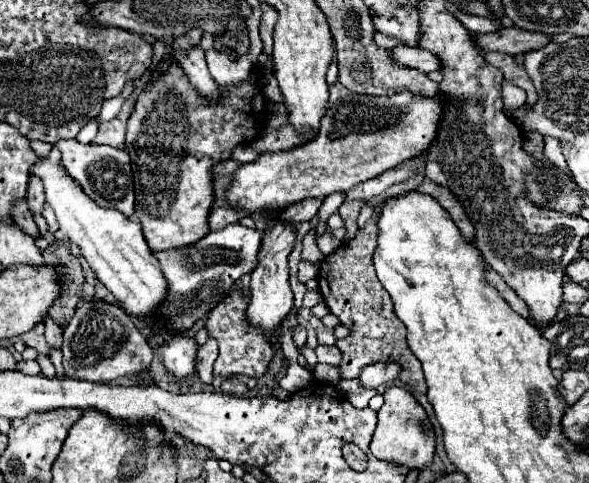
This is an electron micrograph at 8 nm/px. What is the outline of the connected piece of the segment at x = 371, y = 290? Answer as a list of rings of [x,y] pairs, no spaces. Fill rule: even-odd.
[[[383,202],[375,206],[373,216],[367,220],[365,228],[357,230],[355,238],[345,242],[333,254],[325,256],[319,266],[319,292],[331,314],[335,314],[341,324],[345,324],[353,334],[339,340],[337,348],[343,354],[341,362],[341,378],[357,378],[361,368],[375,364],[375,362],[399,362],[403,366],[399,380],[403,384],[413,384],[417,392],[427,392],[421,362],[413,356],[411,348],[407,346],[407,328],[397,318],[393,310],[393,302],[385,292],[383,284],[379,282],[373,266],[373,252],[377,248],[377,216],[381,214]]]

